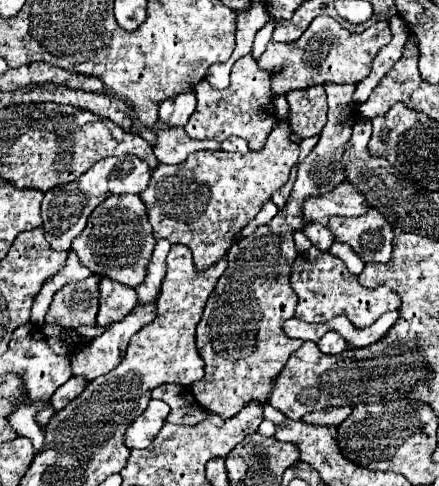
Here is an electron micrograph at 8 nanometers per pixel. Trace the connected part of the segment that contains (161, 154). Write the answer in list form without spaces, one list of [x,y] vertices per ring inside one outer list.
[[[159,128],[159,142],[155,146],[155,156],[163,164],[181,164],[195,150],[221,150],[215,140],[193,140],[187,136],[185,128]]]

